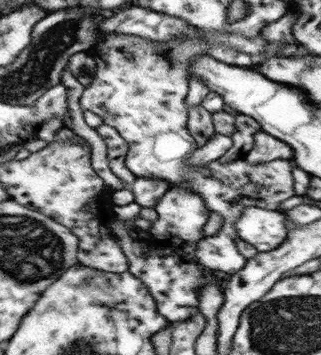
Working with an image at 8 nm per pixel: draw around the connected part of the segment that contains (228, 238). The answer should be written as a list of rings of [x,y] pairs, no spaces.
[[[198,29],[198,37],[183,41],[167,41],[156,45],[155,41],[147,40],[139,35],[113,34],[99,40],[92,51],[95,54],[96,68],[90,85],[84,87],[80,104],[85,110],[96,113],[105,124],[113,127],[128,143],[125,156],[126,166],[136,176],[159,178],[167,180],[170,187],[185,182],[188,188],[199,194],[210,212],[219,212],[224,217],[223,227],[215,235],[204,237],[197,246],[195,255],[201,265],[212,270],[223,271],[233,275],[246,264],[246,259],[239,253],[234,239],[238,237],[234,229],[235,220],[239,219],[243,208],[260,207],[263,209],[278,209],[279,202],[295,195],[292,171],[295,168],[293,160],[273,160],[265,163],[250,163],[246,159],[231,162],[211,161],[207,165],[190,165],[190,155],[198,147],[197,142],[187,129],[188,107],[186,97],[189,89],[188,65],[197,56],[208,55],[208,47],[215,42],[231,46],[251,57],[257,57],[266,49],[265,37],[243,37],[238,33],[207,32]]]

